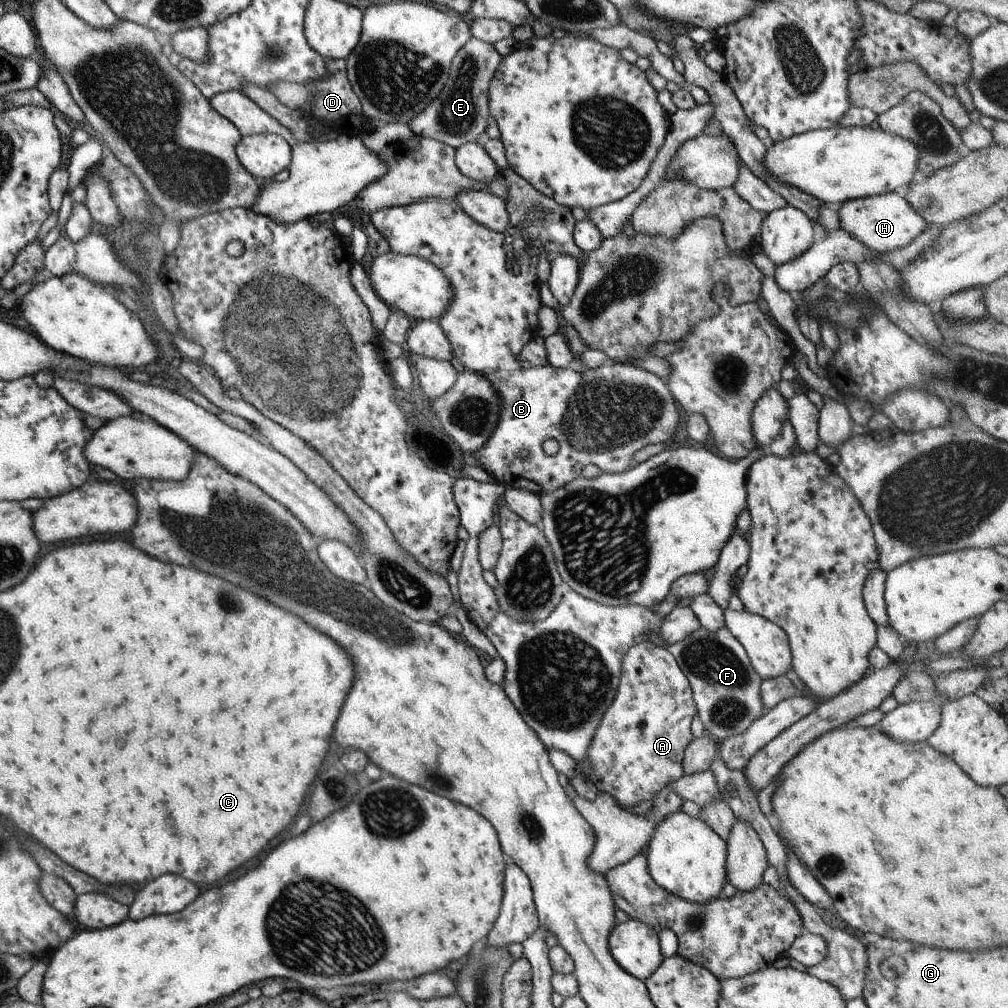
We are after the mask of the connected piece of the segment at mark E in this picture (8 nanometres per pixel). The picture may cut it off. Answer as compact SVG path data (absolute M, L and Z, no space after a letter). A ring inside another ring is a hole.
M471 37L451 59L447 80L438 95L408 122L417 137L438 140L452 149L465 143L477 142L484 135L488 116L486 90L497 65L502 59L492 44Z

